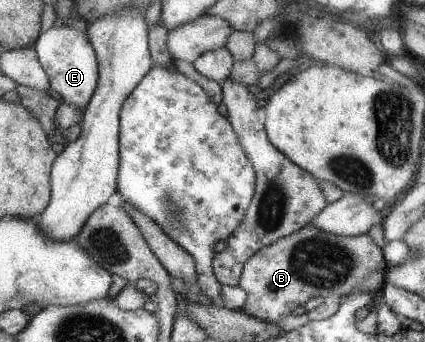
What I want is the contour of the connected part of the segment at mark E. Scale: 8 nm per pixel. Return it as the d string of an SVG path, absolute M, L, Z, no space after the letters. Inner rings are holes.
M62 25L60 28L51 27L46 32L42 32L35 42L40 64L48 74L52 90L60 94L61 101L82 110L86 110L99 79L96 51L87 38L84 32Z

